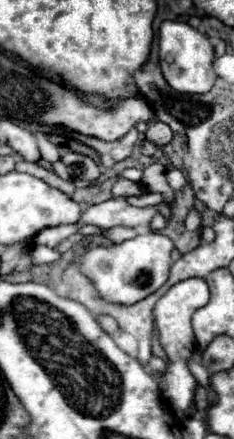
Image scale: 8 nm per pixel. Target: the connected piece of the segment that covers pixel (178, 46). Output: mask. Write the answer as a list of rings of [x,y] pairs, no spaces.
[[[167,20],[160,25],[160,69],[168,85],[180,93],[208,93],[216,81],[216,73],[212,69],[212,61],[218,58],[209,38],[190,27],[188,23]]]

